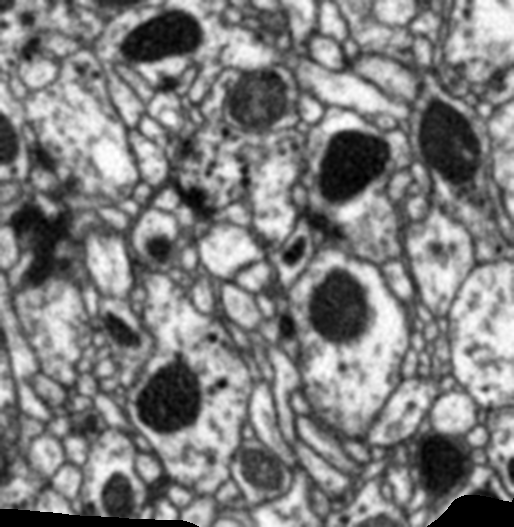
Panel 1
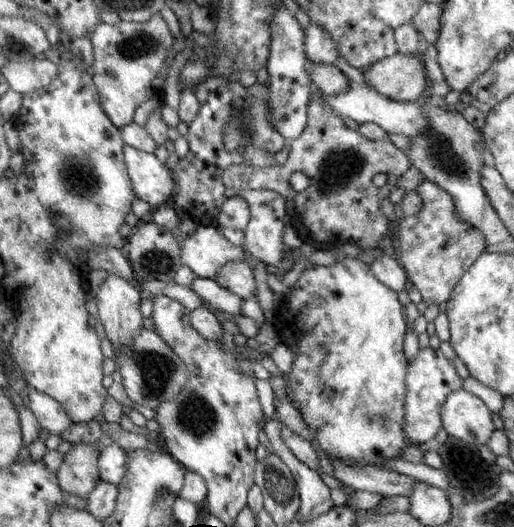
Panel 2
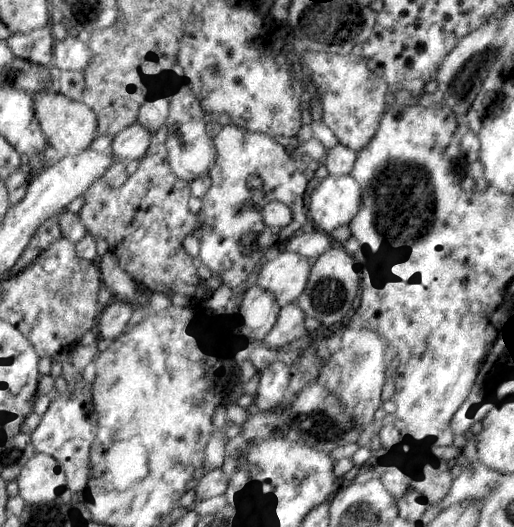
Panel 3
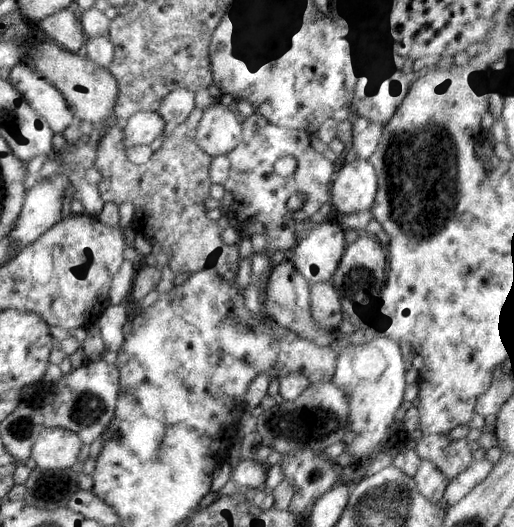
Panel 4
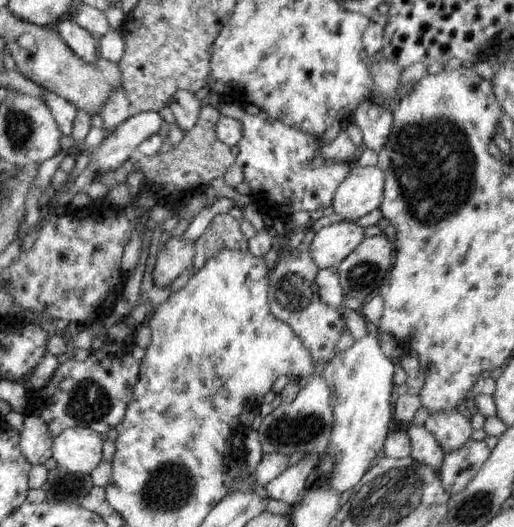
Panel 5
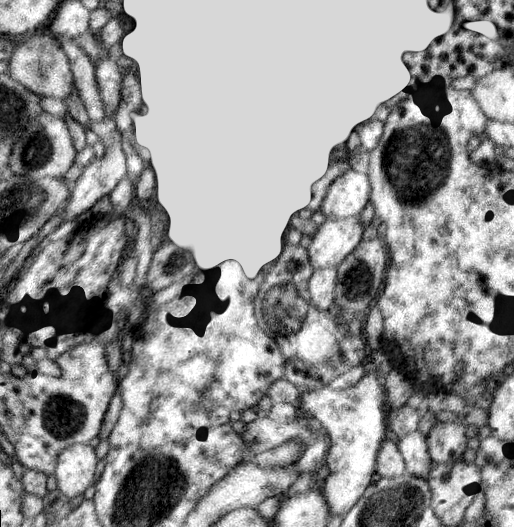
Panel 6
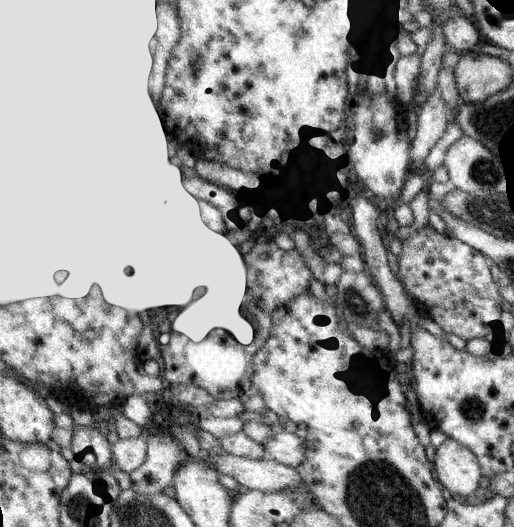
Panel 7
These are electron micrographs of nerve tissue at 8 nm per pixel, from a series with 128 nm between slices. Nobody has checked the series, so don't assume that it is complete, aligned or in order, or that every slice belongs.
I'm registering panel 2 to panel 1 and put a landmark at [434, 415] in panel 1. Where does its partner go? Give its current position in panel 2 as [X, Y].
[452, 414]

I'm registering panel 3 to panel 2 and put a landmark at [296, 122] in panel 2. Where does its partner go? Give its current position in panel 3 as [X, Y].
[179, 165]

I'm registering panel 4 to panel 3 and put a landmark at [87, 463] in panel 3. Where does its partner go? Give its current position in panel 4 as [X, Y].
[103, 436]

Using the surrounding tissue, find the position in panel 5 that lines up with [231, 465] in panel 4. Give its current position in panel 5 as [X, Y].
[237, 467]

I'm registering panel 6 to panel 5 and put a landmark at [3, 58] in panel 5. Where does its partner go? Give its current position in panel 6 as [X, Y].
[0, 65]

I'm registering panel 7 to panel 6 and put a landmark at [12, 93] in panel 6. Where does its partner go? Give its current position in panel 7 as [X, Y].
[509, 107]

